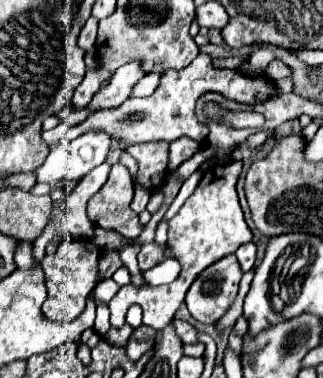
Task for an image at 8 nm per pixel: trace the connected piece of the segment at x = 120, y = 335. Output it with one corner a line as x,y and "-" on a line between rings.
123,324
119,330
111,326
109,332
107,332
103,338
105,338
105,342
109,342
109,344
127,344
127,338
131,336
131,332
133,332
133,328
131,328
129,324

